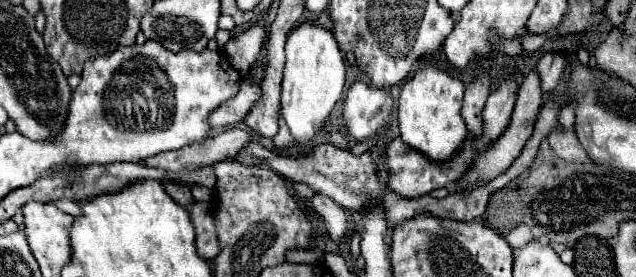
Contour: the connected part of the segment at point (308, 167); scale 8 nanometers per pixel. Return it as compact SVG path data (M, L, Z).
M251 142L245 148L245 154L241 154L241 158L237 158L237 160L245 162L249 166L251 164L265 164L273 172L285 176L287 180L303 182L303 184L311 186L313 192L327 194L331 200L335 200L337 204L341 204L343 208L349 208L349 210L357 210L357 204L361 200L361 192L369 190L371 194L377 194L377 190L381 190L381 186L377 186L375 162L373 162L369 152L361 154L361 156L353 156L349 150L335 148L333 144L319 144L317 148L313 148L313 152L303 154L299 158L285 158L279 152L267 150L265 146Z

